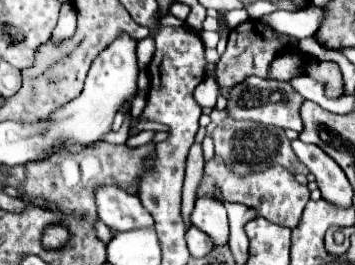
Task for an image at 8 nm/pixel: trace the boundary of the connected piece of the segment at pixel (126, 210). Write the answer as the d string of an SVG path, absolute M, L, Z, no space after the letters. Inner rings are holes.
M119 186L95 188L97 216L101 222L115 230L133 230L153 226L153 218L147 214L135 194L127 194Z

